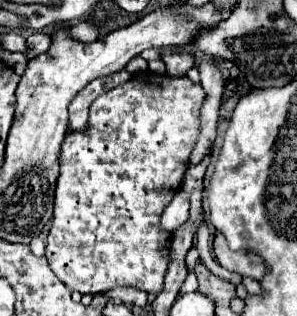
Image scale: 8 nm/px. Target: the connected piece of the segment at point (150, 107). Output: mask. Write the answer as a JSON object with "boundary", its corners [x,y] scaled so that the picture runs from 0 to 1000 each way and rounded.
{"boundary":[[[471,228],[451,234],[424,266],[391,272],[384,285],[330,304],[316,329],[303,335],[303,373],[296,405],[283,418],[222,424],[209,468],[202,468],[202,557],[189,576],[189,620],[182,620],[182,690],[175,722],[155,759],[155,823],[182,867],[242,918],[269,930],[343,930],[391,905],[451,905],[492,924],[532,930],[552,911],[552,867],[566,861],[566,766],[579,766],[579,747],[552,728],[539,728],[539,677],[572,646],[586,614],[606,601],[606,576],[620,563],[620,544],[633,538],[633,506],[646,462],[660,456],[660,437],[673,424],[673,335],[687,323],[687,278],[640,247],[579,247],[566,234],[525,234],[525,228]]]}

